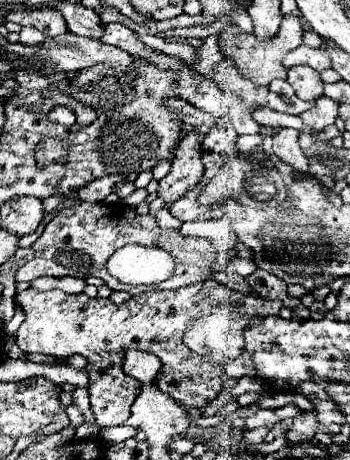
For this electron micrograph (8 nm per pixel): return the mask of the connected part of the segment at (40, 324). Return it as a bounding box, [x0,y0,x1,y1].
[16,280,246,428]

